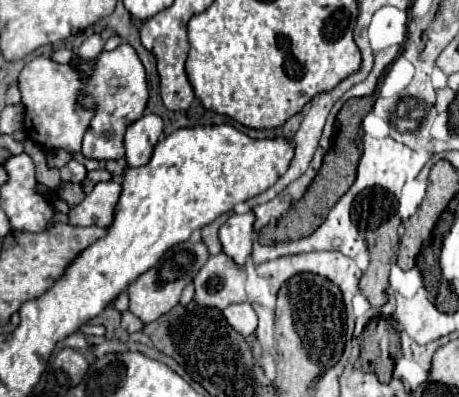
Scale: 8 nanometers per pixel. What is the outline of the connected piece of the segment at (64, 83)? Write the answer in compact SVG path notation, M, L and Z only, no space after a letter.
M36 57L22 69L18 87L22 91L22 105L26 107L28 137L44 149L80 151L82 135L90 123L90 113L78 105L78 89L82 89L78 73L74 73L70 65L58 65L48 57Z

